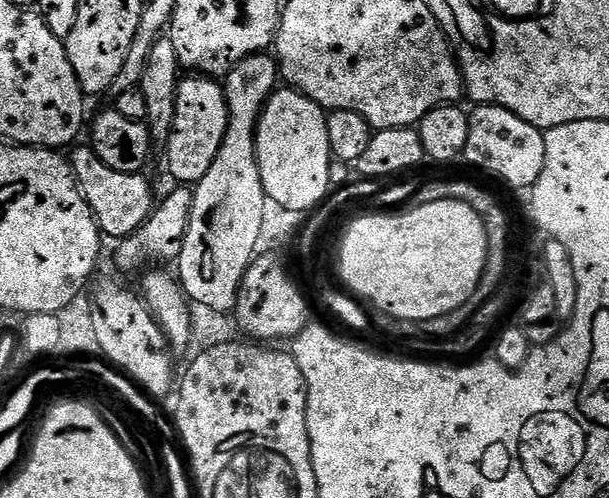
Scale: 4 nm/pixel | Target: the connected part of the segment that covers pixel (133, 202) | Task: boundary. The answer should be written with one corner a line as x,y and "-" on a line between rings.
92,147
72,149
71,163
73,176
77,179
77,185
81,187
81,193
85,201
91,206
93,217
97,219
102,233
106,237
114,236
114,241
120,242
131,233
137,232
145,225
155,207
153,200
153,188
144,179
142,173
123,174
119,170
111,170
107,162
103,162

